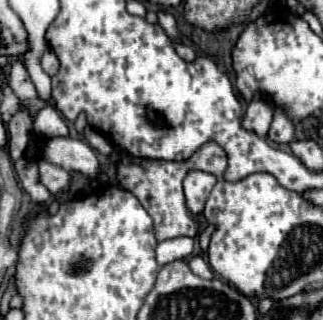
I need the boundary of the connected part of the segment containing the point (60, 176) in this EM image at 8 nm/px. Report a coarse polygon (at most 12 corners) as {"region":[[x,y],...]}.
{"region":[[39,159],[39,181],[57,195],[69,173]]}

